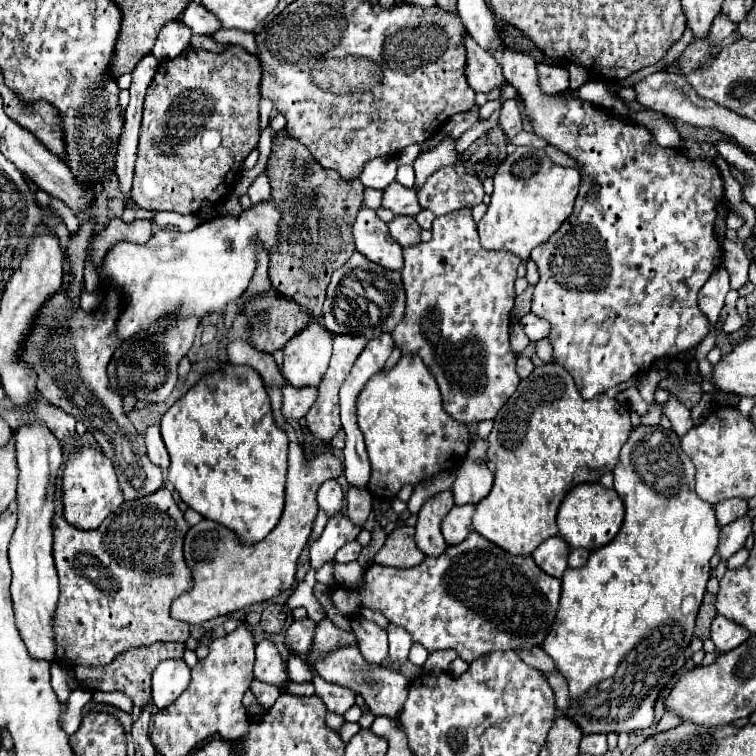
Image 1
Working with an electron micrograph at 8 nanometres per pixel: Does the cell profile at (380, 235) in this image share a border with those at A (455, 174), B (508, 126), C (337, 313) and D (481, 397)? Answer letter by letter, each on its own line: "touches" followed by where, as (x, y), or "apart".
A: apart
B: apart
C: touches (376, 262)
D: touches (403, 259)

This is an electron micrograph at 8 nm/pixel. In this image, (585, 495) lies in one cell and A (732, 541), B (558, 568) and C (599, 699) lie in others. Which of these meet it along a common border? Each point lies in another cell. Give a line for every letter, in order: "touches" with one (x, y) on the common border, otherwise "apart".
A: apart
B: touches (564, 540)
C: touches (621, 523)

